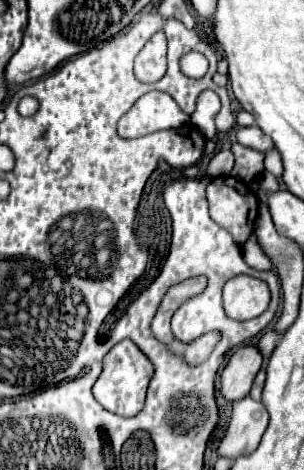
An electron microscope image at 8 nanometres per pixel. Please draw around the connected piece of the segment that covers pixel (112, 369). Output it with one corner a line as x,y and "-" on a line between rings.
124,339
120,343
116,343
104,357
104,369
94,385
94,397
104,409
108,409
116,415
122,415
122,417
132,417
132,415
140,413
140,409
144,407
146,387
152,379
152,373
154,373
154,369
152,369
152,363
148,361
148,357
130,339

